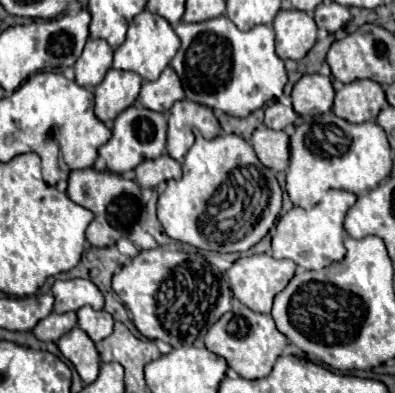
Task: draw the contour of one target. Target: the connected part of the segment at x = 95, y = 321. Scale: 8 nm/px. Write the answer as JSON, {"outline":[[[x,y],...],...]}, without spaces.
{"outline":[[[84,306],[78,310],[78,326],[94,340],[100,342],[106,336],[112,334],[114,320],[106,310],[92,310],[90,306]]]}

